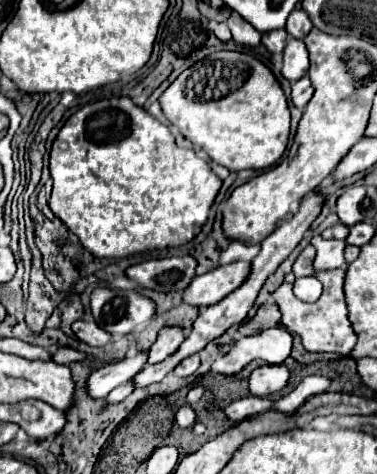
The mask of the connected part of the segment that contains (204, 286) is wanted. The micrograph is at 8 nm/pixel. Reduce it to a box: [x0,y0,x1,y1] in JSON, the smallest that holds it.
[182,260,250,308]

